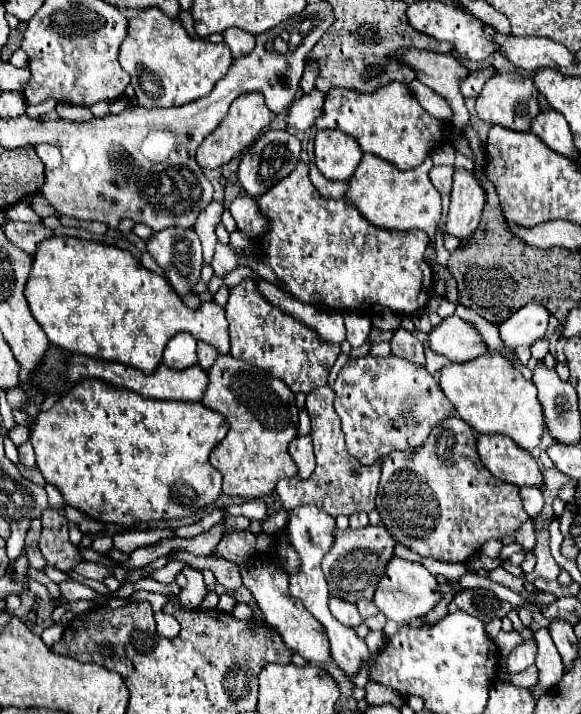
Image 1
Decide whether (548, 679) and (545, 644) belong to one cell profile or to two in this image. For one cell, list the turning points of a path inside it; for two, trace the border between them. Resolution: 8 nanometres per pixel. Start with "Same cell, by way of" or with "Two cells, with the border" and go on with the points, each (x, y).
Same cell, by way of (546, 662)

